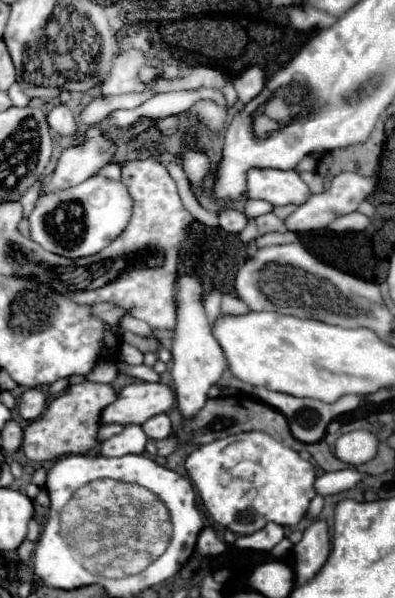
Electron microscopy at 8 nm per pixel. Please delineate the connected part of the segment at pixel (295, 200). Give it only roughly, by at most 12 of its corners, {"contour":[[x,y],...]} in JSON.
{"contour":[[250,170],[248,196],[300,206],[310,188],[294,170]]}

